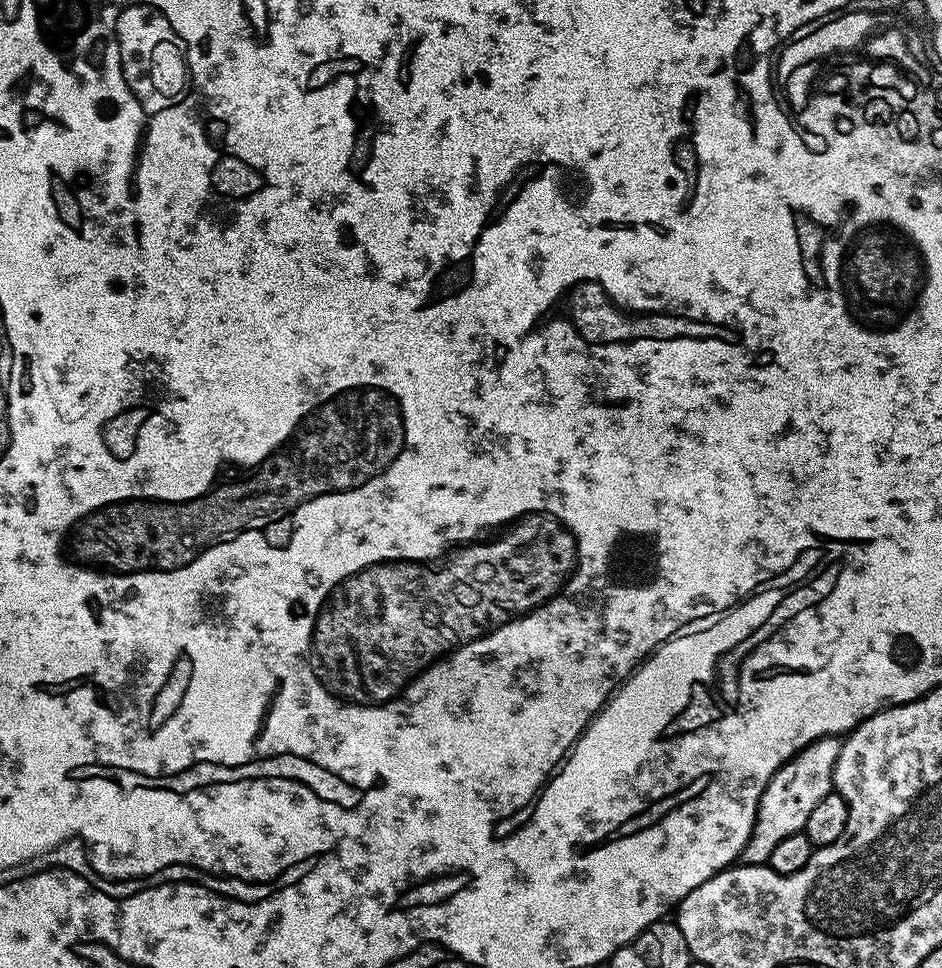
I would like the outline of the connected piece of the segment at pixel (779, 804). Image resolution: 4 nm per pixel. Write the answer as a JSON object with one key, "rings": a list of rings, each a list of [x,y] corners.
{"rings":[[[824,736],[807,744],[794,759],[773,774],[760,799],[754,830],[740,855],[743,863],[767,865],[771,852],[777,848],[778,842],[782,842],[782,838],[790,838],[790,834],[804,830],[806,818],[810,818],[814,806],[818,806],[818,802],[822,802],[822,798],[833,791],[832,775],[840,746],[841,741],[837,737]]]}

